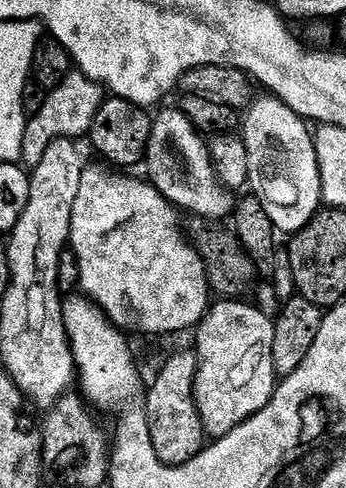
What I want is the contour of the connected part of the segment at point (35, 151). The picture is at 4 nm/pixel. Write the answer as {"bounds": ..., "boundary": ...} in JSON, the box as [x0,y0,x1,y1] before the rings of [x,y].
{"bounds":[21,71,104,166],"boundary":[[[71,71],[60,83],[60,87],[49,90],[45,94],[46,102],[38,109],[38,114],[31,116],[26,123],[24,139],[22,140],[21,160],[27,166],[38,166],[44,159],[44,153],[52,143],[61,137],[71,139],[85,138],[90,132],[92,123],[96,119],[96,111],[100,111],[104,100],[104,90],[92,79],[88,79],[81,71]]]}

